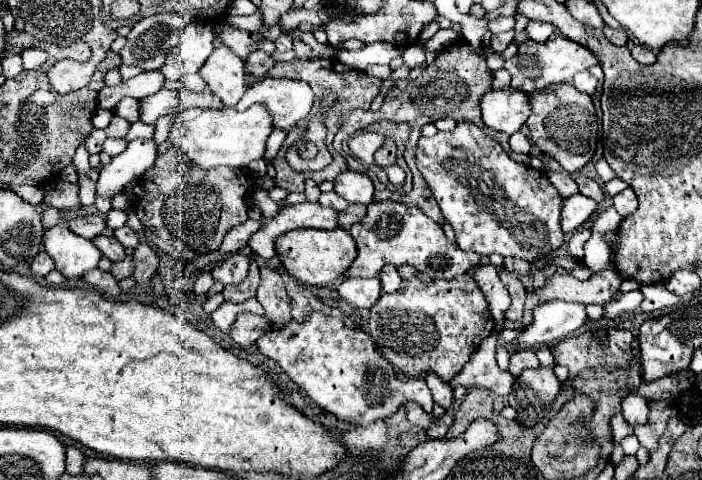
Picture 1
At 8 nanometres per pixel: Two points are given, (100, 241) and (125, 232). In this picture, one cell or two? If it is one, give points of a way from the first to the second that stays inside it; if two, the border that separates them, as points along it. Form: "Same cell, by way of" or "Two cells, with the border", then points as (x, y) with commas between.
Two cells, with the border (115, 237), (116, 240), (119, 240), (122, 243), (122, 246), (127, 250), (128, 254)

